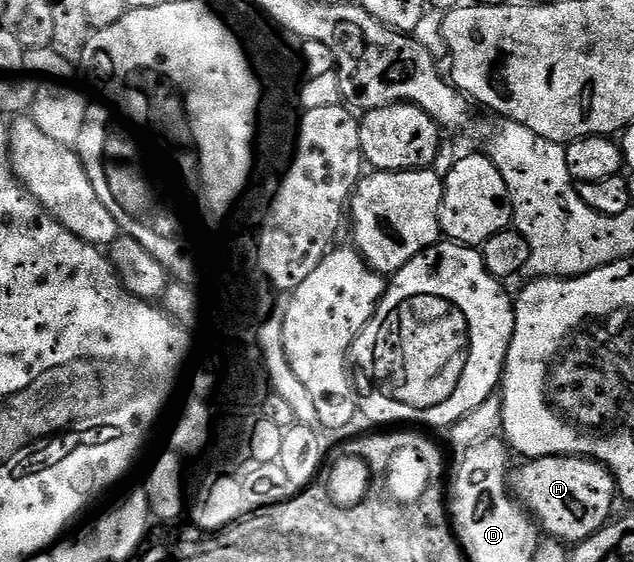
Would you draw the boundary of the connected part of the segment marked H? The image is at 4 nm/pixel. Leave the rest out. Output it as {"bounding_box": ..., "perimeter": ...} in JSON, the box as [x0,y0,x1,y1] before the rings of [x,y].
{"bounding_box":[519,456,618,544],"perimeter":[[[557,456],[533,458],[523,464],[519,497],[545,535],[553,534],[564,542],[579,544],[608,525],[613,517],[612,505],[618,499],[618,483],[603,462],[579,456]]]}

